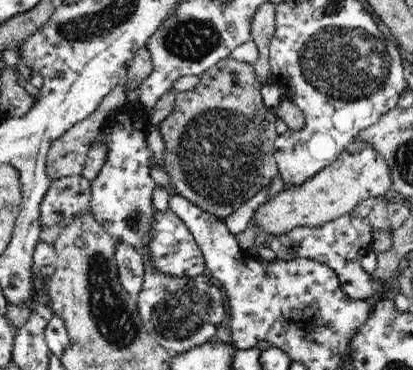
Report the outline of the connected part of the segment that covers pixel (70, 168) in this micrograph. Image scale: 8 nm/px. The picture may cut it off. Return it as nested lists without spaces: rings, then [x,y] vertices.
[[[122,82],[100,103],[97,110],[89,115],[86,119],[79,121],[73,125],[64,135],[55,139],[48,151],[48,159],[45,172],[52,180],[57,180],[66,176],[81,175],[84,165],[90,152],[90,148],[97,141],[101,133],[101,125],[107,117],[111,117],[114,113],[119,112],[121,107],[128,102],[127,87]]]

